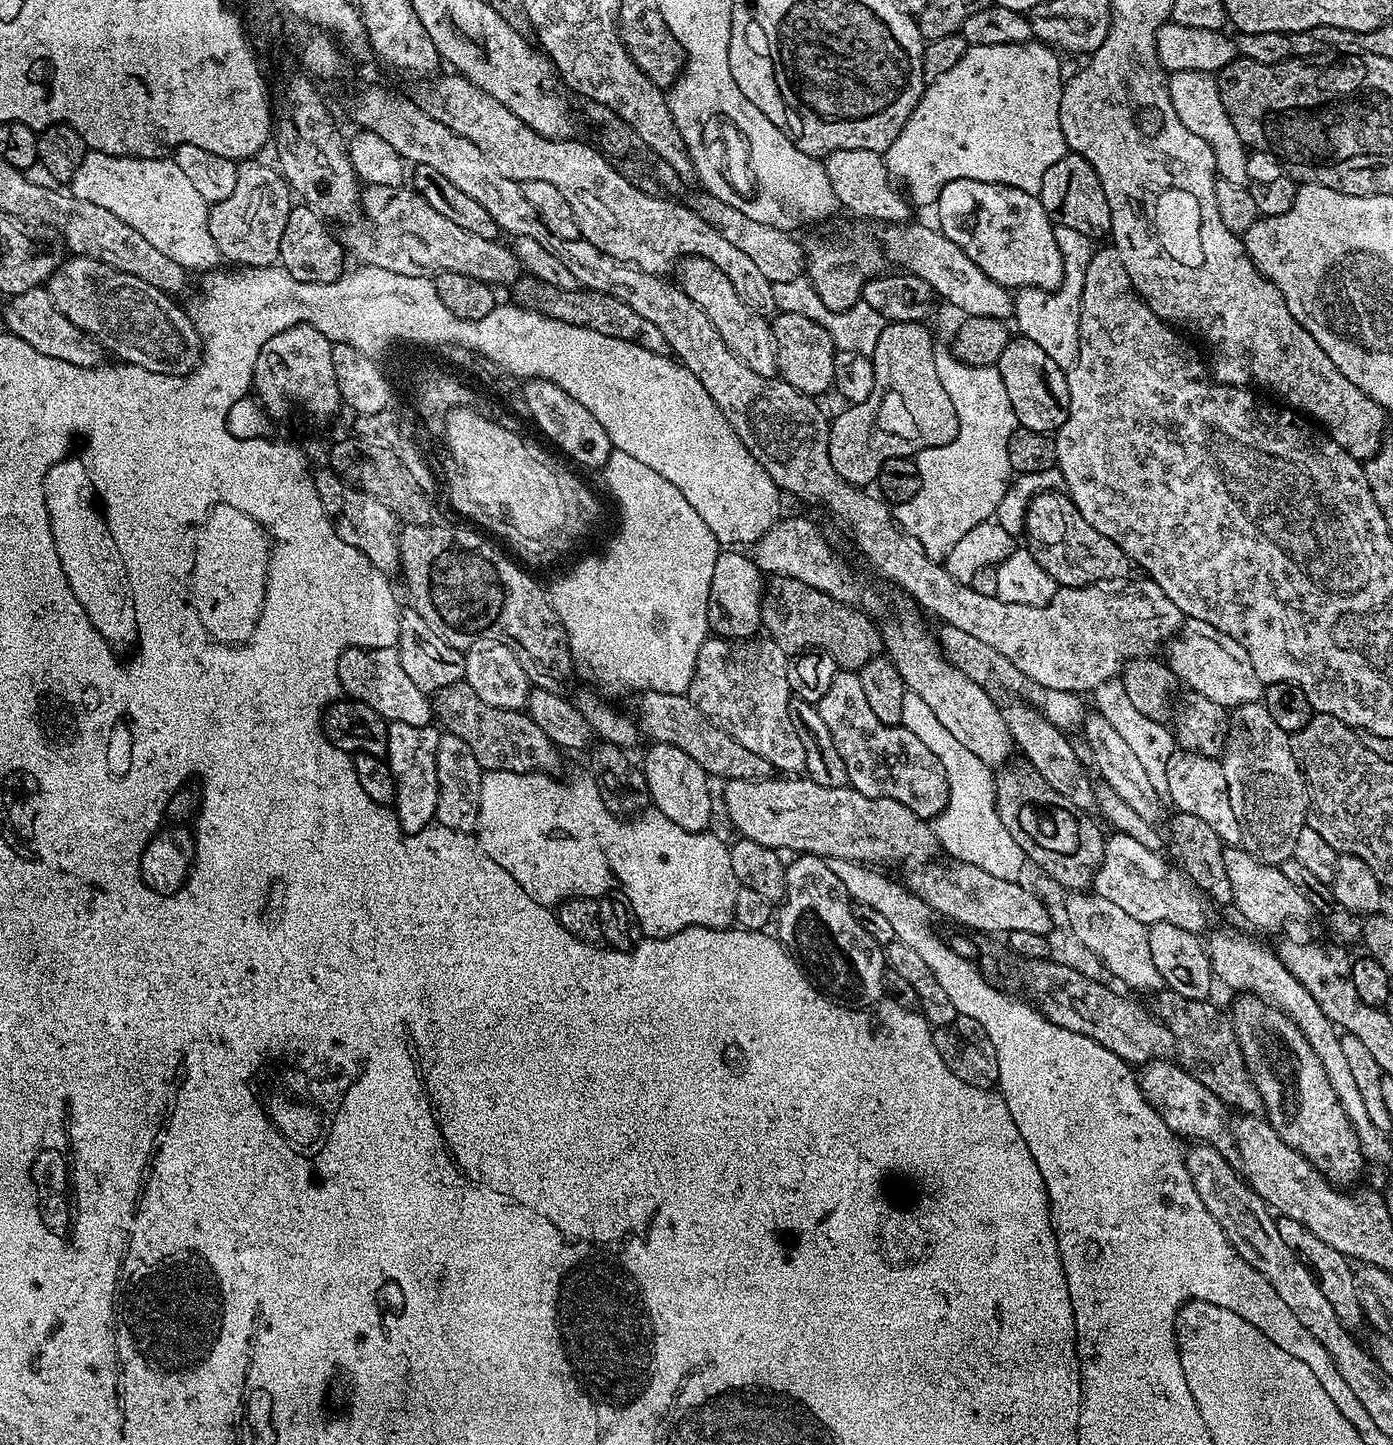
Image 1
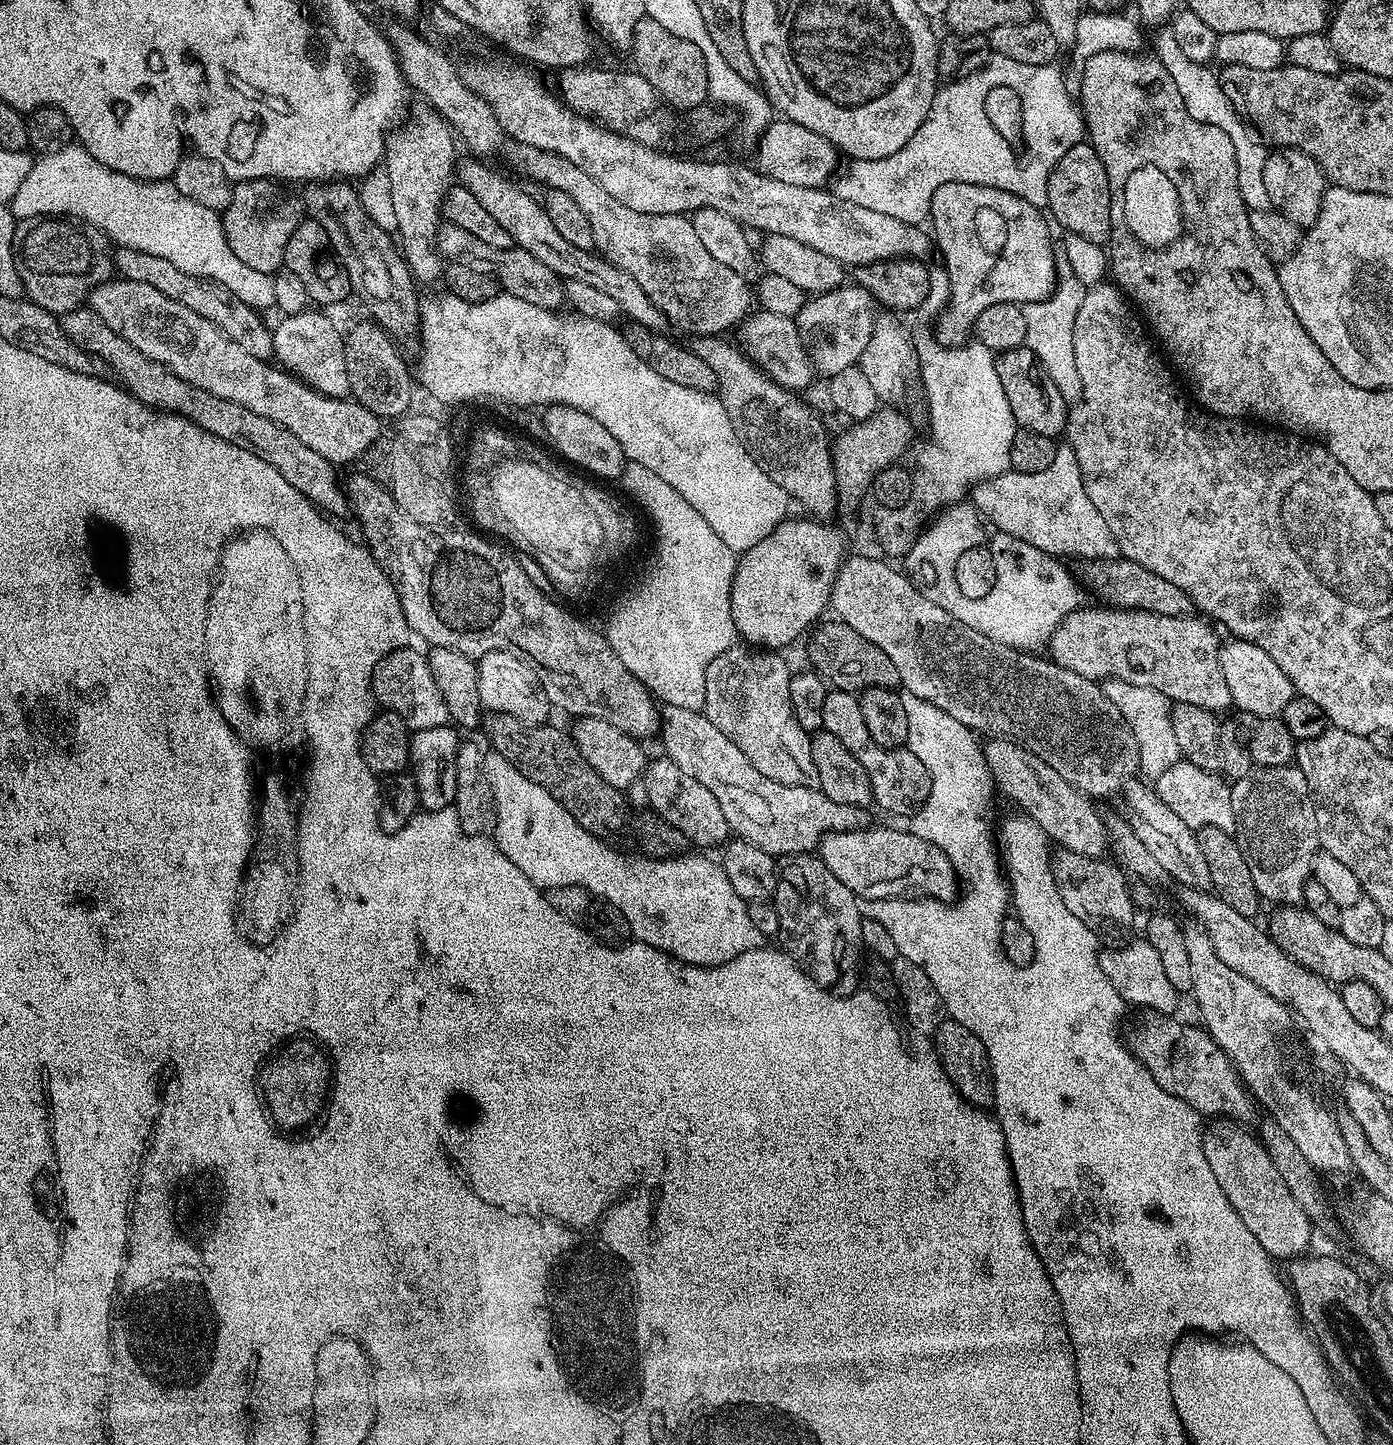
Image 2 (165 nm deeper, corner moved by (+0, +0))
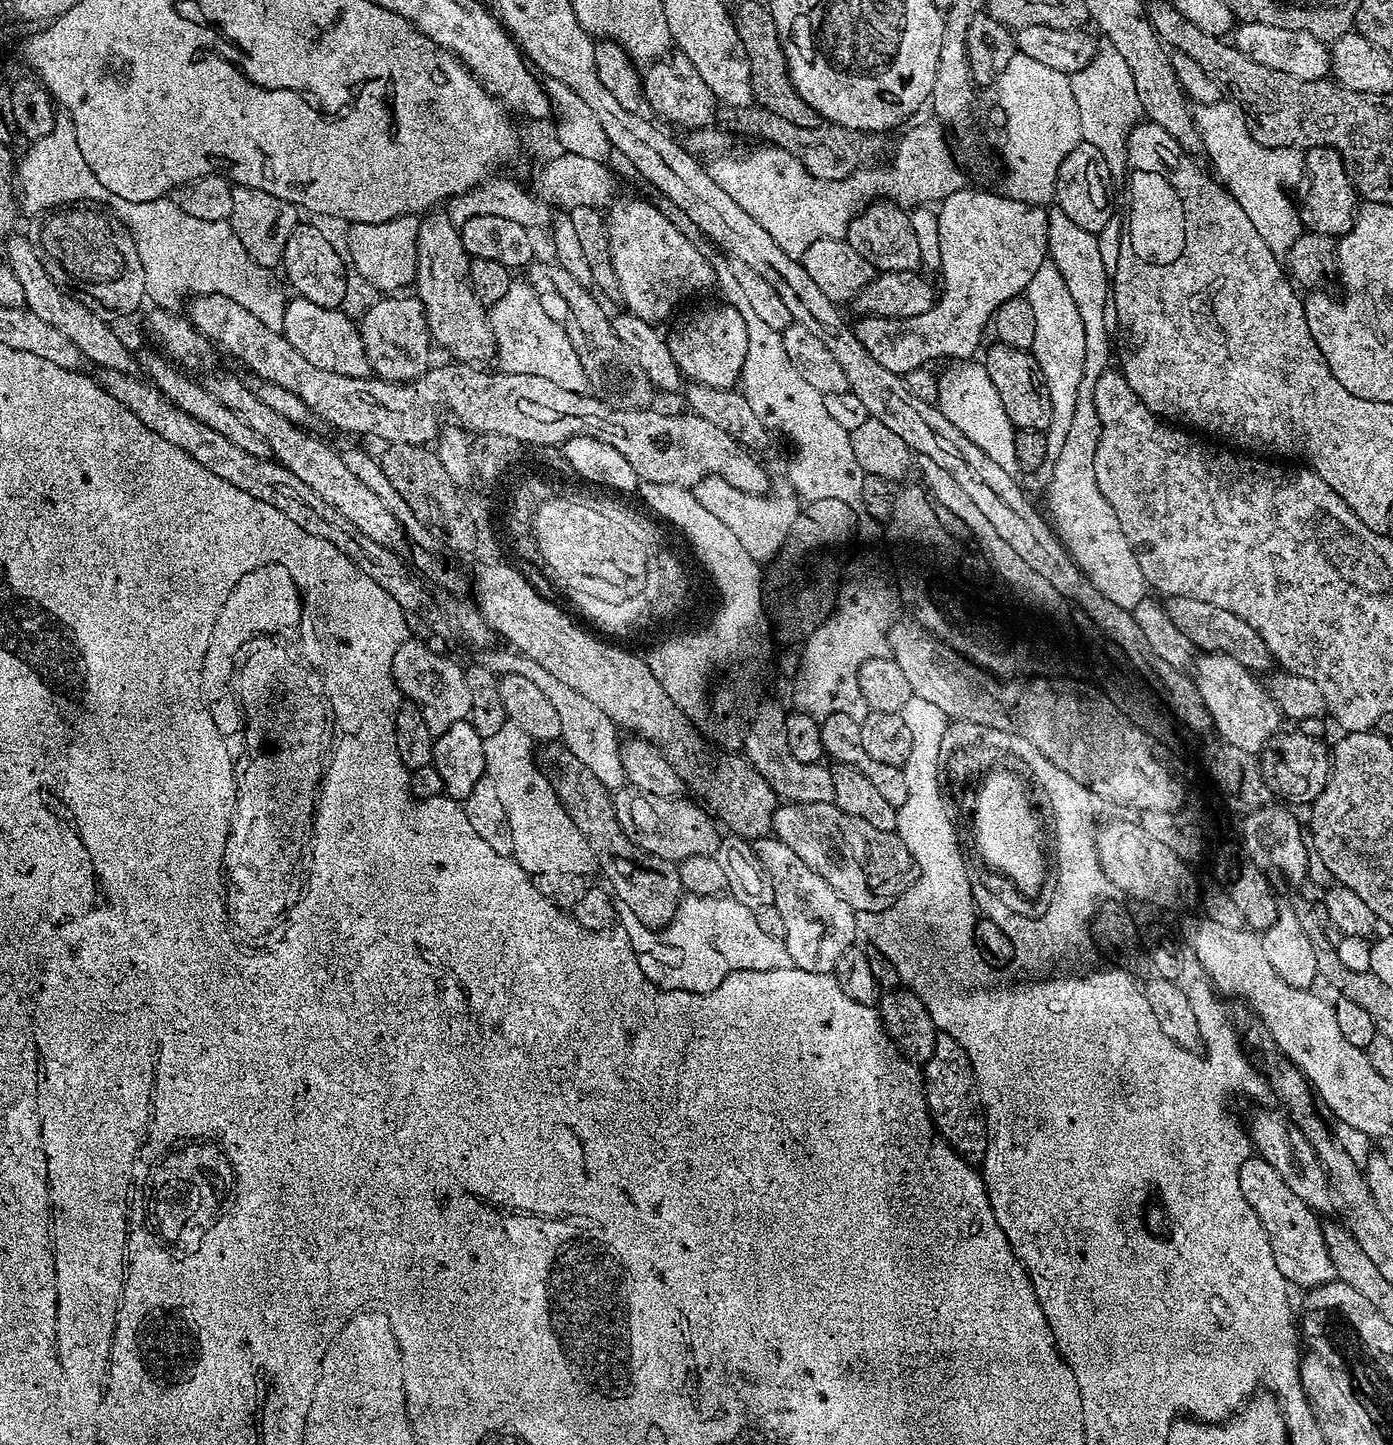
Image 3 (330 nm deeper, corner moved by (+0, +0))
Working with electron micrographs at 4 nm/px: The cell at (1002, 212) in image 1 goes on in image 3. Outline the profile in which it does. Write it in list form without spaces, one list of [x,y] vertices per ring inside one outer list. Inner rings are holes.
[[[1030,204],[1020,208],[1020,216],[1008,216],[1008,236],[1012,236],[1012,240],[1000,244],[1000,252],[972,252],[972,256],[956,256],[956,248],[952,248],[952,256],[948,256],[948,236],[934,236],[938,276],[944,279],[944,289],[939,289],[936,303],[926,314],[914,314],[901,320],[875,314],[861,315],[860,321],[854,324],[854,331],[870,358],[903,377],[925,367],[927,360],[971,361],[975,352],[981,351],[984,327],[987,324],[989,327],[998,306],[1021,295],[1048,256],[1047,211]]]

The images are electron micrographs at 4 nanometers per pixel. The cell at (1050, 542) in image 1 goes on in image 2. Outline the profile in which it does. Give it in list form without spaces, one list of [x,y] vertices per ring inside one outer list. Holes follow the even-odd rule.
[[[1089,559],[1083,566],[1084,580],[1088,588],[1096,596],[1101,596],[1103,603],[1118,608],[1138,608],[1153,612],[1154,614],[1166,614],[1167,616],[1187,616],[1193,611],[1192,600],[1174,582],[1166,582],[1166,578],[1146,570],[1146,566],[1138,566],[1138,562],[1115,559]]]

